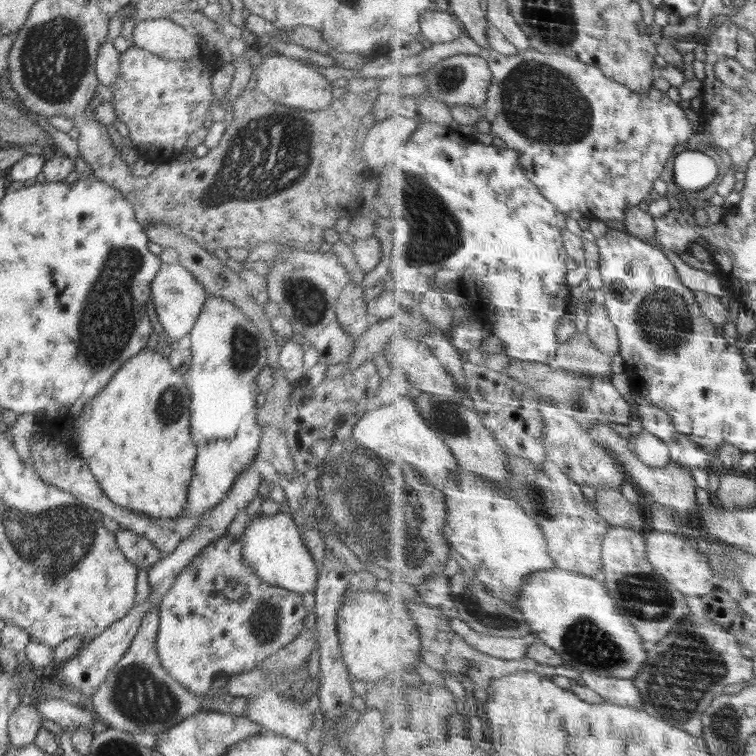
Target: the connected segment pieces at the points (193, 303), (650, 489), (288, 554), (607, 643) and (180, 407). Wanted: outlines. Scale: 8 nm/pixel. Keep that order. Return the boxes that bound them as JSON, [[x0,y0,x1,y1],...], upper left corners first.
[[150,262,207,341],[597,423,700,521],[240,510,319,595],[517,567,648,680],[73,349,197,518]]

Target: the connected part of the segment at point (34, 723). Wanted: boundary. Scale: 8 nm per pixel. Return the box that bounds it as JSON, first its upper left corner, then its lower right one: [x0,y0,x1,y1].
[8,704,43,746]

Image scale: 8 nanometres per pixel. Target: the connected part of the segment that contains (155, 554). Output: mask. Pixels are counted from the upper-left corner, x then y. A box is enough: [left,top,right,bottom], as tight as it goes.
[114,528,161,570]

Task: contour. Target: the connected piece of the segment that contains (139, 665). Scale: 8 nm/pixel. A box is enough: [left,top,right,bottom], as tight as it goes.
[89,602,247,734]

